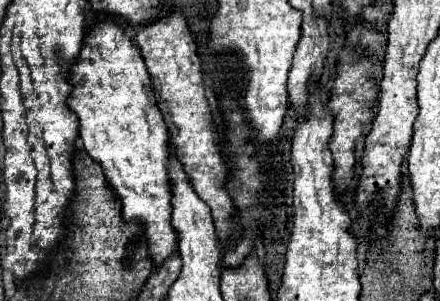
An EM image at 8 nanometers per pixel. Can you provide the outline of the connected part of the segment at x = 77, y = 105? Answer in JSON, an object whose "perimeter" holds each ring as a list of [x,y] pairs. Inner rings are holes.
{"perimeter":[[[100,20],[92,32],[84,38],[76,62],[68,70],[72,92],[68,96],[68,106],[76,112],[80,122],[80,140],[84,150],[102,164],[106,180],[118,192],[122,200],[122,216],[126,220],[140,220],[146,226],[146,238],[150,242],[150,256],[154,264],[166,260],[176,250],[178,238],[176,230],[170,224],[170,182],[168,182],[168,130],[162,120],[162,112],[156,106],[156,96],[150,88],[150,78],[140,56],[140,50],[124,34],[124,30],[112,20]]]}

